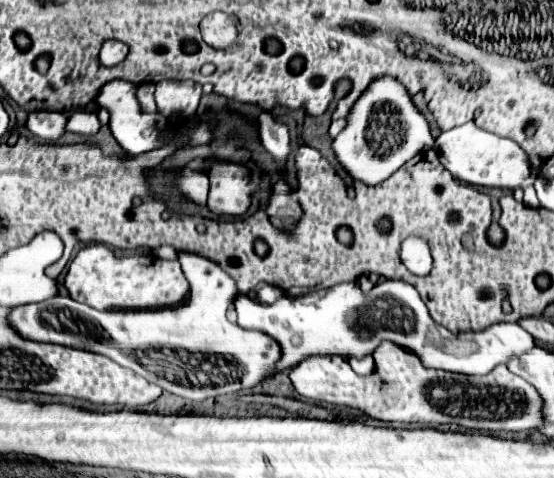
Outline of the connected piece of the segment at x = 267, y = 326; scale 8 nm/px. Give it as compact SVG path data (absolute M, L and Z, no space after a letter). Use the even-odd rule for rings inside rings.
M398 279L374 285L368 293L364 293L356 281L340 283L300 297L284 295L274 305L258 305L246 294L239 294L234 305L238 313L236 323L242 329L268 333L280 345L280 353L284 353L284 357L280 357L276 373L292 369L310 355L364 357L372 355L382 341L392 341L416 353L428 369L442 369L460 375L484 375L496 365L506 363L508 357L526 353L536 345L534 337L518 323L496 323L484 331L455 335L432 321L418 291L410 283Z

